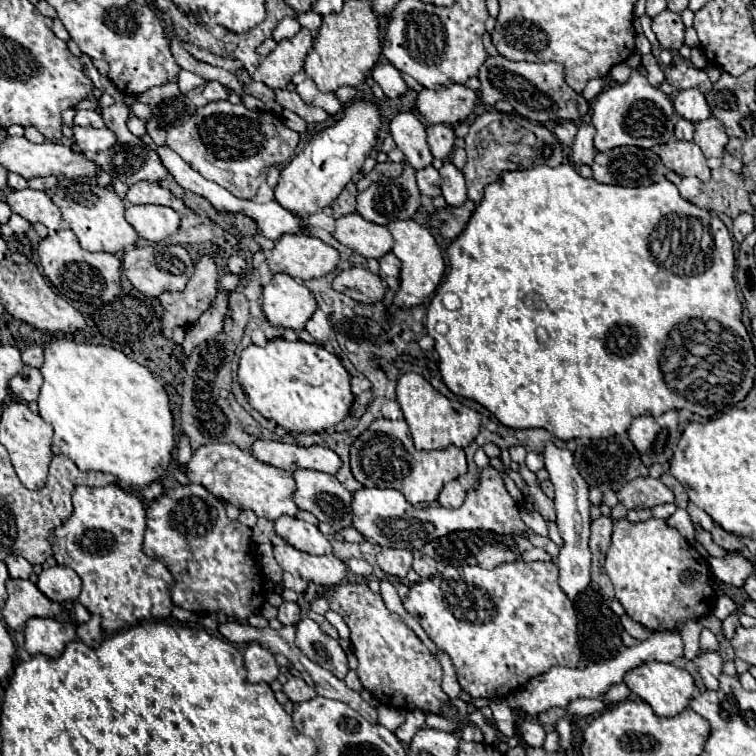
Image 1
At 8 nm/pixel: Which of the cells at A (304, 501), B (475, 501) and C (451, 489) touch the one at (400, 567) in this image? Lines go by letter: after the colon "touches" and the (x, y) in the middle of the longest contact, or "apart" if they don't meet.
A: apart
B: touches (397, 548)
C: apart

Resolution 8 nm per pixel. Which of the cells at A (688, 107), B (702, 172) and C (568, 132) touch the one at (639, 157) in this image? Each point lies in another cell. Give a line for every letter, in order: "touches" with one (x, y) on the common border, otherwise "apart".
A: apart
B: touches (661, 160)
C: apart

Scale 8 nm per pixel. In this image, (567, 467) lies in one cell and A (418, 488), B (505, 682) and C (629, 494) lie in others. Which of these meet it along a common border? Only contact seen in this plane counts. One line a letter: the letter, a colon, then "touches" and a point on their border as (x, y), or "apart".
A: apart
B: touches (560, 585)
C: apart

